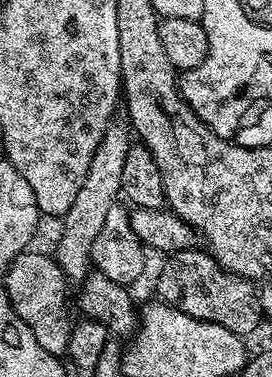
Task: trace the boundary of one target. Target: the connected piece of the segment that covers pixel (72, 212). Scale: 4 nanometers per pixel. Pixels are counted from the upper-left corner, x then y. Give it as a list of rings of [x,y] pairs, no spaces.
[[[119,118],[105,130],[97,150],[93,154],[93,162],[89,162],[89,174],[85,174],[85,182],[81,182],[81,190],[77,190],[77,198],[73,198],[73,206],[61,218],[63,229],[59,232],[59,241],[55,244],[53,255],[59,269],[68,281],[81,282],[92,271],[91,251],[93,242],[97,242],[97,234],[101,234],[101,226],[105,226],[105,217],[109,210],[116,207],[123,187],[121,186],[121,170],[125,167],[125,154],[129,154],[133,143],[133,129],[126,119]]]

